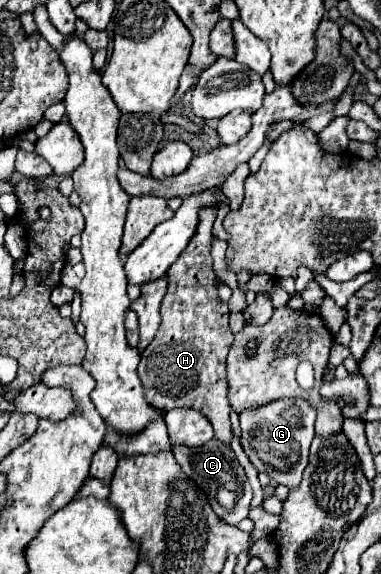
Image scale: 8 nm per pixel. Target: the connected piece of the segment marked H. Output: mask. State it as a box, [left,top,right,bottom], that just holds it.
[138,209,234,445]

